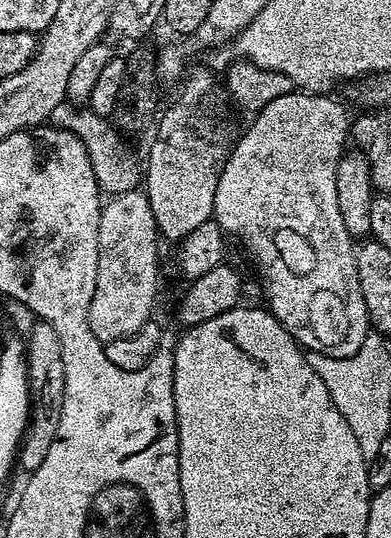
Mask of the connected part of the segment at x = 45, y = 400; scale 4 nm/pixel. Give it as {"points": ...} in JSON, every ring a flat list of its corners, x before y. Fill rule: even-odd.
{"points":[[48,323,35,324,25,342,25,349,30,386,30,414,26,432,22,434,18,446,16,461,26,471,33,471,40,467,40,463,44,463,48,456,48,447,52,447,52,439,56,439,56,430,60,427,60,411,64,407,64,355,60,355,60,339]]}

